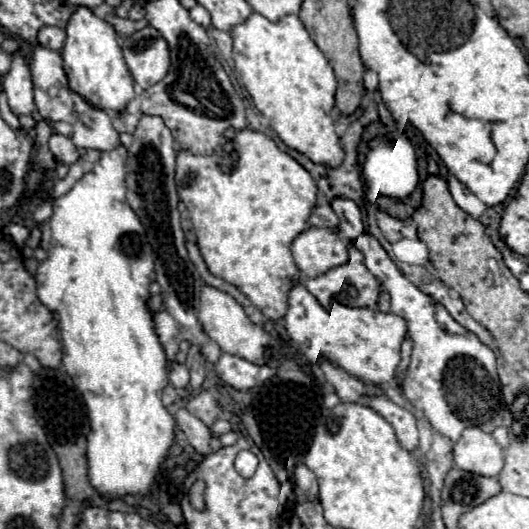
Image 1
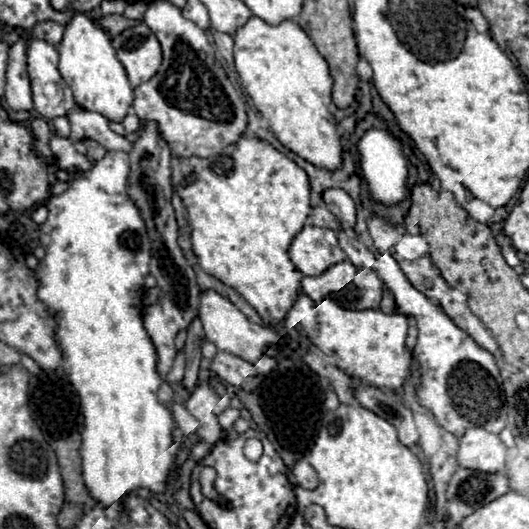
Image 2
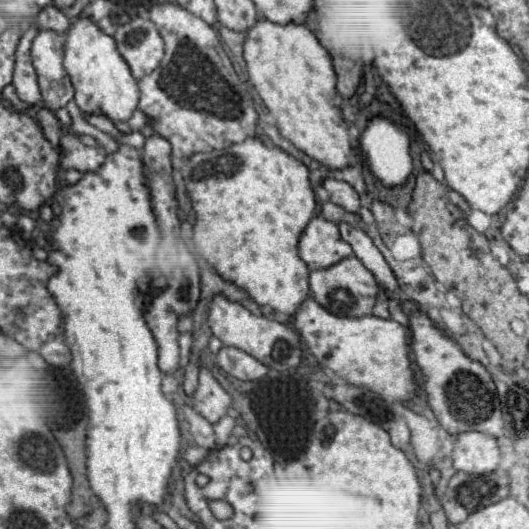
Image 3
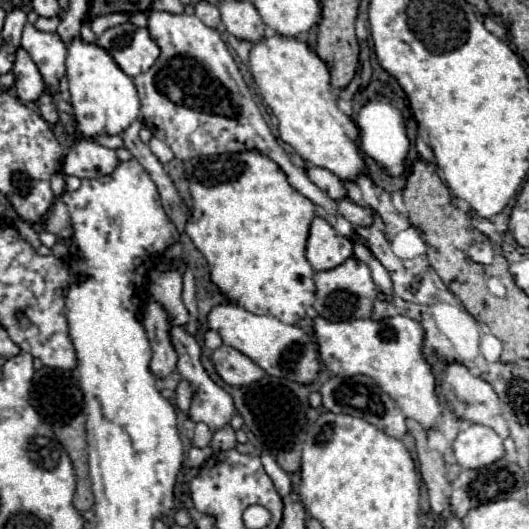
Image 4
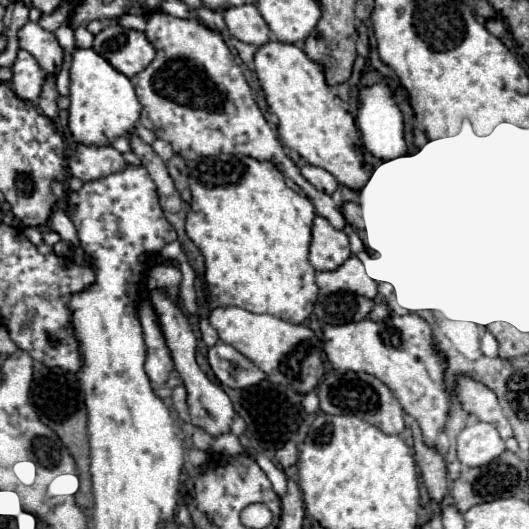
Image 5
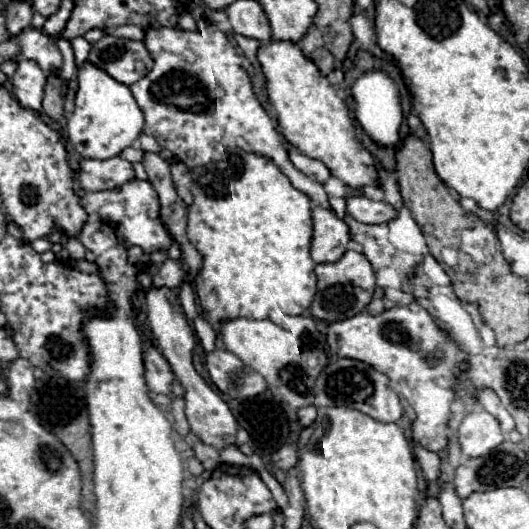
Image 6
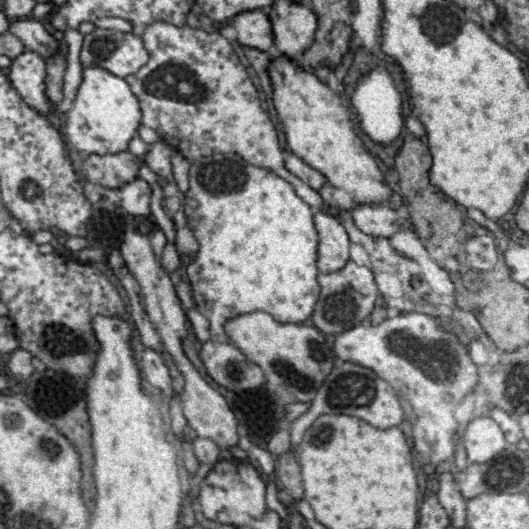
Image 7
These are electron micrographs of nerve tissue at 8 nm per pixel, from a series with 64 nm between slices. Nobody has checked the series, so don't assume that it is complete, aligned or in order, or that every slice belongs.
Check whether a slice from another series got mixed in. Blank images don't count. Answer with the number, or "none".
none

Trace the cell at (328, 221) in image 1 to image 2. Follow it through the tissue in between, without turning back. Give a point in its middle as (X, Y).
(321, 218)

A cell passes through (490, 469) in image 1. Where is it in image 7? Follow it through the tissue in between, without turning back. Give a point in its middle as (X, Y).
(484, 439)

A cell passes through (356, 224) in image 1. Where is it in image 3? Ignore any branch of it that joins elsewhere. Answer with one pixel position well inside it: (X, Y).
(340, 193)

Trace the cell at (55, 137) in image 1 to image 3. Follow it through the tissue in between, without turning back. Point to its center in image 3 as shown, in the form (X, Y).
(76, 156)

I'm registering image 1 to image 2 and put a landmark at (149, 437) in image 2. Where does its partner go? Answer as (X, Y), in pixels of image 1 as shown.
(152, 438)

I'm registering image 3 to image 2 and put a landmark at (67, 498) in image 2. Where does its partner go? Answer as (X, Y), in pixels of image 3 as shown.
(73, 492)

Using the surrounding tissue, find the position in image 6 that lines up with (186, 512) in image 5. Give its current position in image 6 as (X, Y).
(188, 520)

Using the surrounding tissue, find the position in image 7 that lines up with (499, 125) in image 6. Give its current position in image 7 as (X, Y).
(501, 133)

